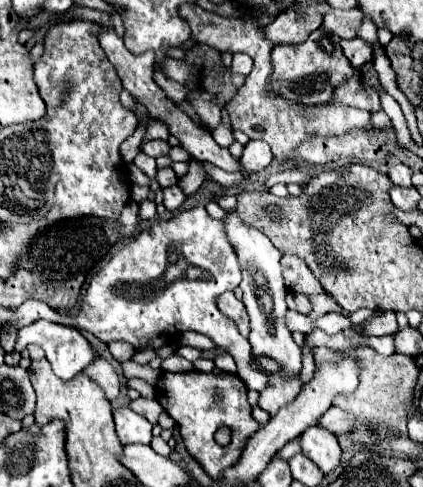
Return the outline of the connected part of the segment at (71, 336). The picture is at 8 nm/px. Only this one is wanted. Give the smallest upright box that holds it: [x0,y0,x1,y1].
[16,320,96,380]

